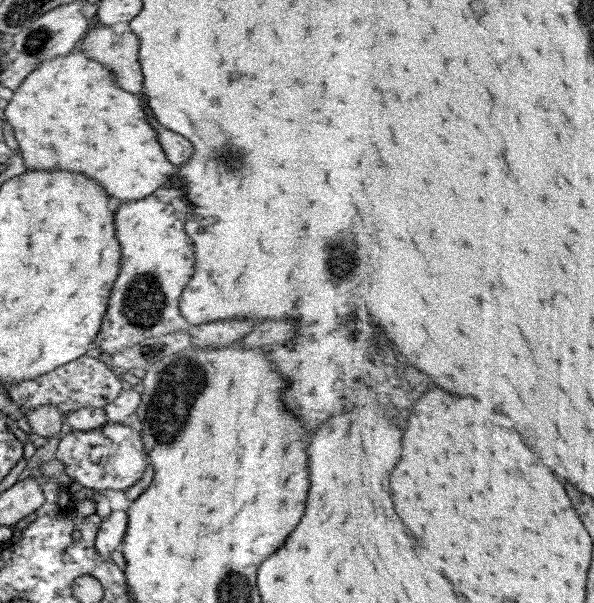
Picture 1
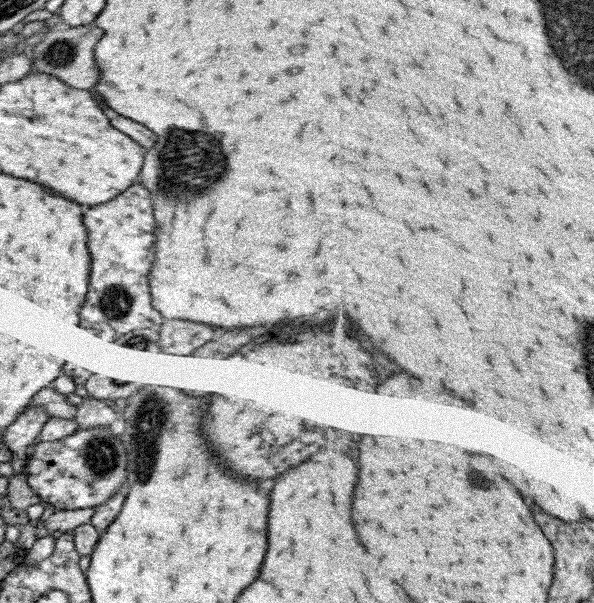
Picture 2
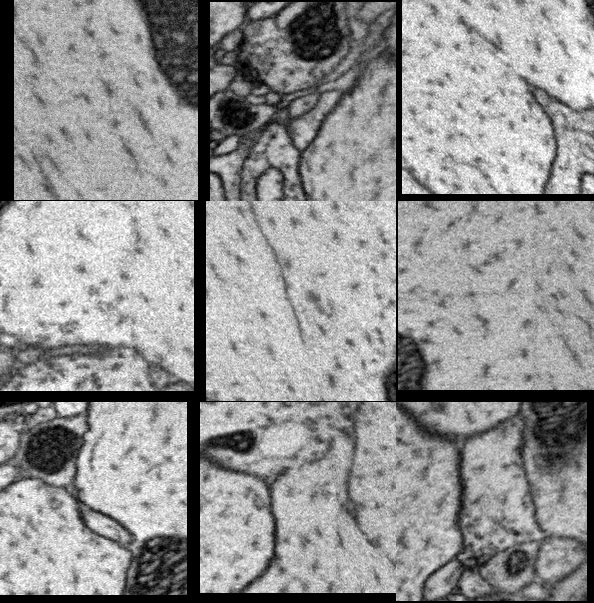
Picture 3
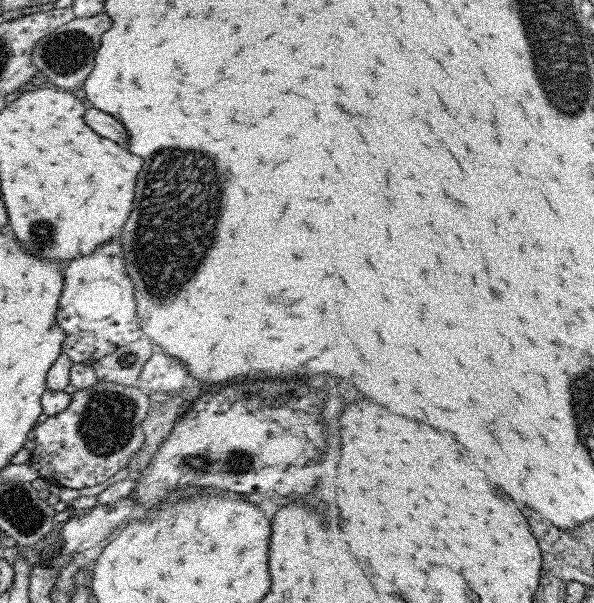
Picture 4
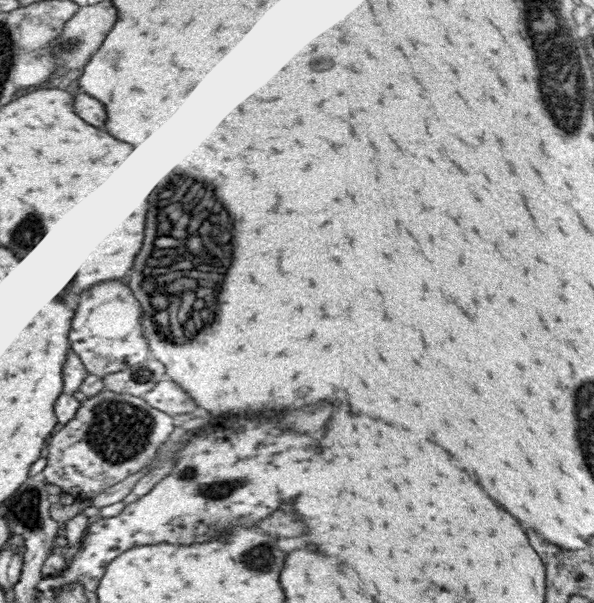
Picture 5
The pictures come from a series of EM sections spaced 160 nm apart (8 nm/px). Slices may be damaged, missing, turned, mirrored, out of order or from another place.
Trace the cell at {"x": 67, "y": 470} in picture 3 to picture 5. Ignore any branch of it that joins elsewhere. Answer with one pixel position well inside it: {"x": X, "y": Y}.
{"x": 83, "y": 34}

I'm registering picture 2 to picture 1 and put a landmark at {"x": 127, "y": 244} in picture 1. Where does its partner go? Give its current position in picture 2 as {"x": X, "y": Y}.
{"x": 101, "y": 234}

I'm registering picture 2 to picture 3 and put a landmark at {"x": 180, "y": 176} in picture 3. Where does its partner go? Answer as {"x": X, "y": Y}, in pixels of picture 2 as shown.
{"x": 567, "y": 167}

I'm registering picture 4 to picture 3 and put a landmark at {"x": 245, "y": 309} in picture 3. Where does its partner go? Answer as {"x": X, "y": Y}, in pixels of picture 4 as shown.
{"x": 435, "y": 311}

